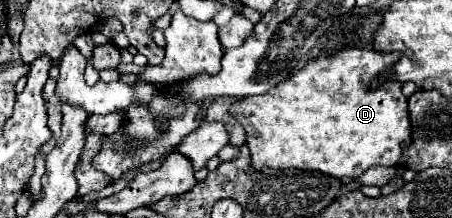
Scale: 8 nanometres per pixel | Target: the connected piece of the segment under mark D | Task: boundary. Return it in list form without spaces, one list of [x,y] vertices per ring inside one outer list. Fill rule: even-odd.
[[[347,47],[347,49],[331,49],[331,53],[323,53],[323,55],[319,55],[317,59],[313,59],[313,61],[309,61],[303,69],[299,69],[291,79],[285,79],[285,81],[281,81],[279,85],[275,85],[275,89],[269,89],[267,93],[263,93],[263,95],[259,95],[259,97],[241,97],[241,99],[237,99],[231,107],[229,107],[229,111],[231,111],[231,115],[243,125],[243,129],[245,129],[245,141],[247,141],[247,147],[249,147],[249,151],[251,151],[251,167],[253,169],[265,169],[265,167],[269,167],[269,169],[291,169],[291,167],[295,167],[295,169],[311,169],[311,171],[321,171],[321,173],[327,173],[327,175],[331,175],[331,177],[351,177],[351,179],[355,179],[355,177],[359,177],[359,175],[363,175],[369,167],[373,167],[373,165],[385,165],[385,167],[391,167],[391,165],[397,165],[399,163],[399,159],[401,159],[401,155],[403,155],[403,147],[401,147],[401,143],[407,143],[409,139],[411,139],[411,125],[409,125],[409,109],[407,109],[407,99],[405,99],[405,95],[401,93],[401,83],[397,81],[397,79],[393,79],[393,65],[395,65],[395,61],[399,59],[399,53],[379,53],[379,51],[371,51],[371,49],[357,49],[357,47]],[[375,77],[381,77],[381,79],[385,79],[383,83],[381,83],[381,87],[377,87],[377,89],[371,89],[369,85],[371,85],[371,79],[375,79]]]

